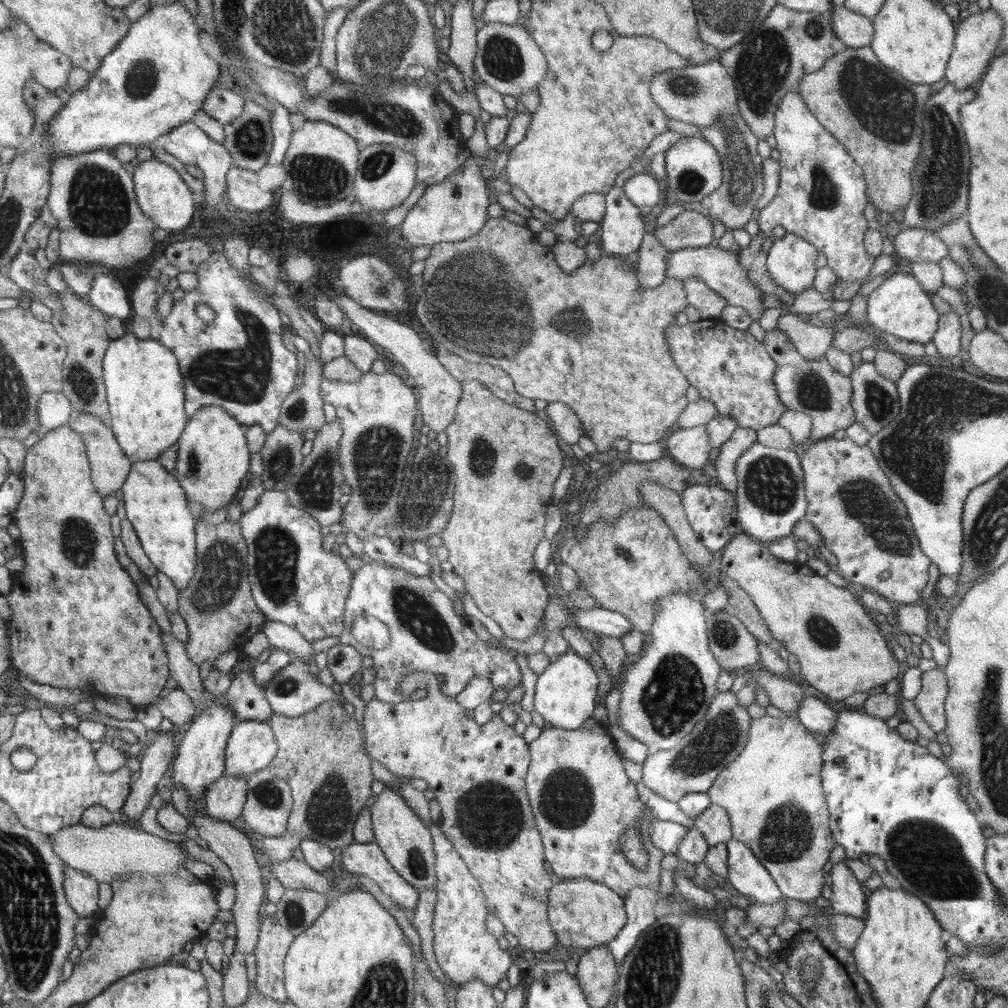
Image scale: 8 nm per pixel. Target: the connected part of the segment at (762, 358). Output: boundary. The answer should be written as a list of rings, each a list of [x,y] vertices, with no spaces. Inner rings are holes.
[[[719,318],[700,319],[686,324],[672,323],[667,326],[665,339],[669,353],[678,368],[684,373],[690,385],[694,386],[702,398],[716,405],[717,414],[733,418],[740,428],[759,431],[761,428],[775,425],[786,407],[780,402],[773,378],[776,363],[766,352],[765,346],[747,330],[732,328]]]

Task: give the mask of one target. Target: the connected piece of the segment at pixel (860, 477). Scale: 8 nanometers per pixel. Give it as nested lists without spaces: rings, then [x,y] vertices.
[[[827,437],[824,439],[808,442],[806,444],[806,452],[801,458],[801,467],[804,473],[804,482],[806,497],[808,498],[808,512],[806,512],[806,520],[812,523],[812,526],[822,535],[823,545],[832,552],[836,557],[837,565],[833,568],[838,572],[840,577],[846,579],[851,587],[855,589],[869,589],[878,594],[881,594],[885,599],[900,602],[900,604],[908,605],[915,604],[921,599],[921,592],[926,588],[929,580],[929,566],[931,561],[928,556],[925,556],[920,549],[918,538],[916,538],[910,519],[908,519],[908,511],[906,505],[900,501],[900,497],[892,491],[892,485],[888,480],[884,471],[879,467],[876,457],[872,454],[869,446],[866,444],[860,446],[848,437],[843,439],[834,439],[834,437]]]

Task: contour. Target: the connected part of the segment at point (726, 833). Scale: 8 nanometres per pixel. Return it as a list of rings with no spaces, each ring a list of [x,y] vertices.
[[[710,803],[696,818],[694,826],[707,840],[709,848],[732,839],[731,822],[725,808]]]

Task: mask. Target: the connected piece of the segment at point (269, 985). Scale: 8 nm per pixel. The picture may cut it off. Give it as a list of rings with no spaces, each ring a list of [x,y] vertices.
[[[273,914],[262,915],[259,941],[254,949],[257,977],[255,989],[280,1003],[287,1002],[284,985],[284,959],[295,935],[281,925]]]

